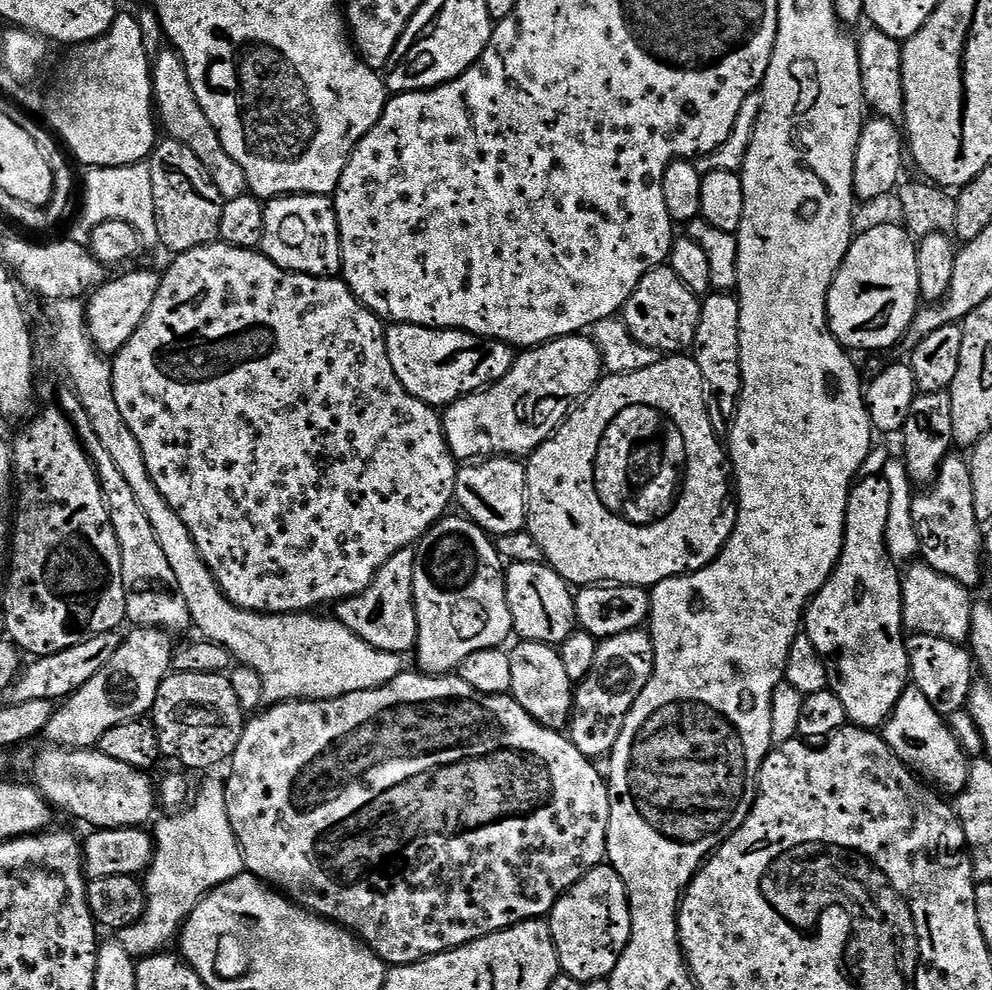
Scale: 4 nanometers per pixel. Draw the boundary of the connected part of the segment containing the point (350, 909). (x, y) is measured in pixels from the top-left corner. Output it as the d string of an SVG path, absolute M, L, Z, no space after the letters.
M404 670L400 675L395 676L389 684L384 684L381 688L362 690L354 694L339 696L333 700L287 700L284 704L273 705L267 710L253 715L245 723L244 733L234 750L230 767L232 767L232 773L226 776L228 813L231 816L232 829L240 842L240 848L244 851L245 869L251 875L259 876L269 885L283 890L300 907L347 928L349 932L355 932L368 947L375 950L388 966L415 964L417 960L422 960L425 956L437 956L439 952L449 952L452 948L461 948L470 942L481 940L484 936L512 928L515 924L547 917L551 913L552 907L558 902L558 898L565 896L587 872L601 867L608 855L610 798L608 797L606 780L600 776L595 763L579 752L563 731L542 726L533 716L526 714L526 710L522 710L520 703L512 699L511 695L487 696L474 690L474 686L466 686L466 682L456 674L430 676L419 670L413 670L413 672Z

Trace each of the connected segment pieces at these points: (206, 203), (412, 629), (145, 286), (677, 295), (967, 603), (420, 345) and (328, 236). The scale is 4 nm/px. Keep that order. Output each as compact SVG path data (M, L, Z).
M171 138L161 139L150 157L150 182L154 186L158 241L172 254L201 248L219 237L225 200L190 146Z
M415 547L403 548L394 554L376 572L365 592L356 596L347 596L335 605L334 619L346 626L358 638L362 638L379 652L397 654L411 653L416 647L418 638L418 618L416 617L416 561Z
M128 272L117 280L111 280L101 284L86 300L88 337L101 354L120 352L122 346L130 342L134 330L142 326L160 285L160 276L152 272Z
M661 266L650 270L638 282L634 294L624 304L622 309L622 319L624 325L630 330L630 334L644 346L650 346L655 352L661 354L684 354L695 345L698 334L698 322L700 321L701 297L674 274L674 270L667 266Z
M927 562L919 563L913 563L913 568L902 576L905 629L909 633L937 635L938 638L957 642L967 641L972 634L973 593L954 578L931 568Z
M421 324L387 325L384 337L390 366L398 374L398 382L414 398L440 410L506 378L512 369L514 349L501 340L489 340L458 328L423 328Z
M278 196L267 201L264 209L266 214L266 234L264 235L264 243L262 245L263 255L268 259L273 260L279 268L285 268L287 272L301 272L307 276L322 276L325 278L332 278L341 271L342 261L340 258L340 227L336 221L336 206L335 203L327 196Z

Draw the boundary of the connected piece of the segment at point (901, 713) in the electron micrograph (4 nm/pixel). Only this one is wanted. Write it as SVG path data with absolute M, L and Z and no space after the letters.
M909 686L905 688L902 698L898 698L898 706L894 706L891 718L882 729L882 735L897 758L903 760L913 772L931 782L941 793L960 794L968 785L972 765L970 756L964 753L959 738L952 733L948 724L951 723L941 716L922 690Z

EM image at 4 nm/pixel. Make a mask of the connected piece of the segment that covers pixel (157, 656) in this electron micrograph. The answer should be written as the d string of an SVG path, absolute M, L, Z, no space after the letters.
M136 626L131 630L133 632L129 636L123 637L118 654L110 658L108 668L98 670L98 674L94 674L94 678L90 678L86 686L82 686L53 711L50 722L44 727L42 733L43 739L49 740L49 745L69 750L95 749L100 743L102 734L106 734L106 730L114 730L114 726L122 726L131 720L147 717L155 709L158 690L165 678L172 672L174 647L172 648L172 640L168 637L171 635L162 628Z

